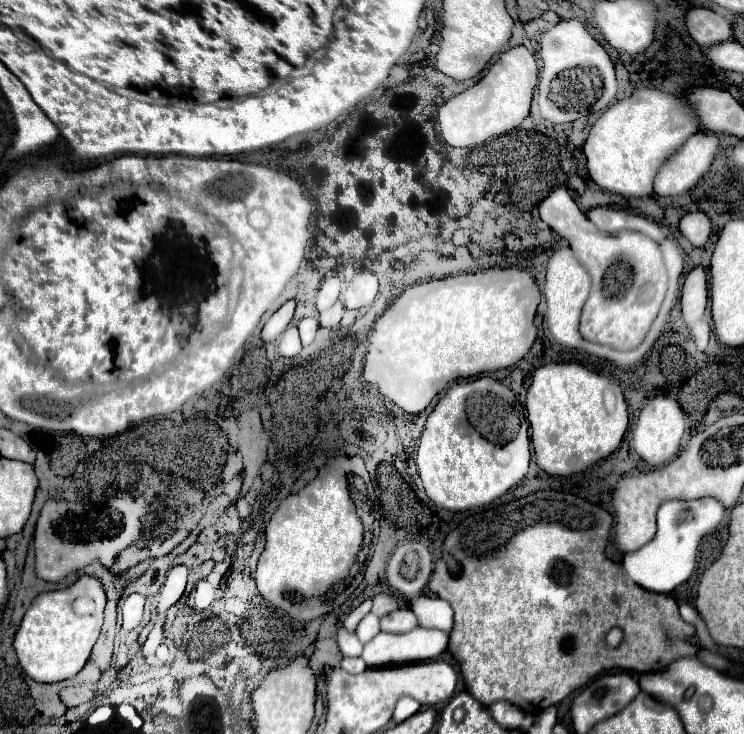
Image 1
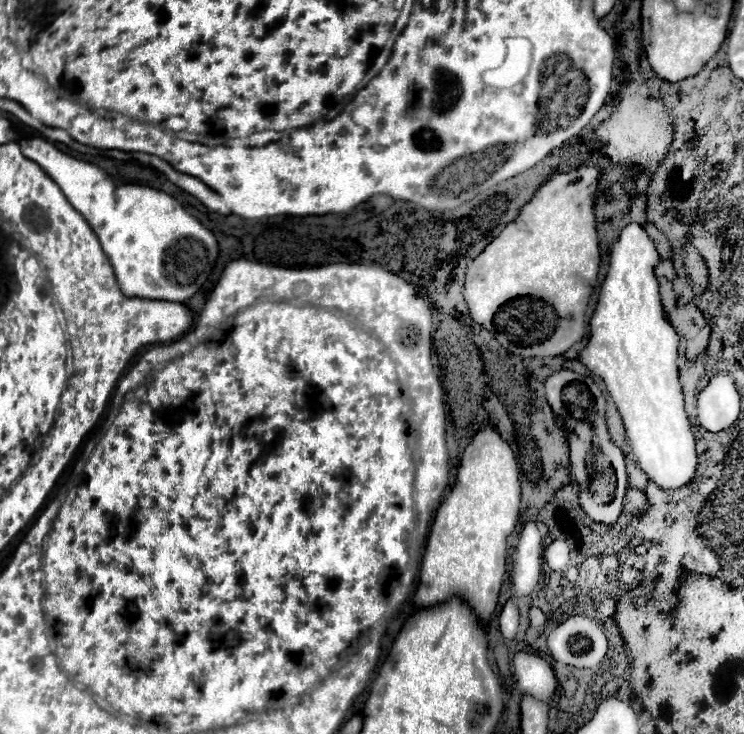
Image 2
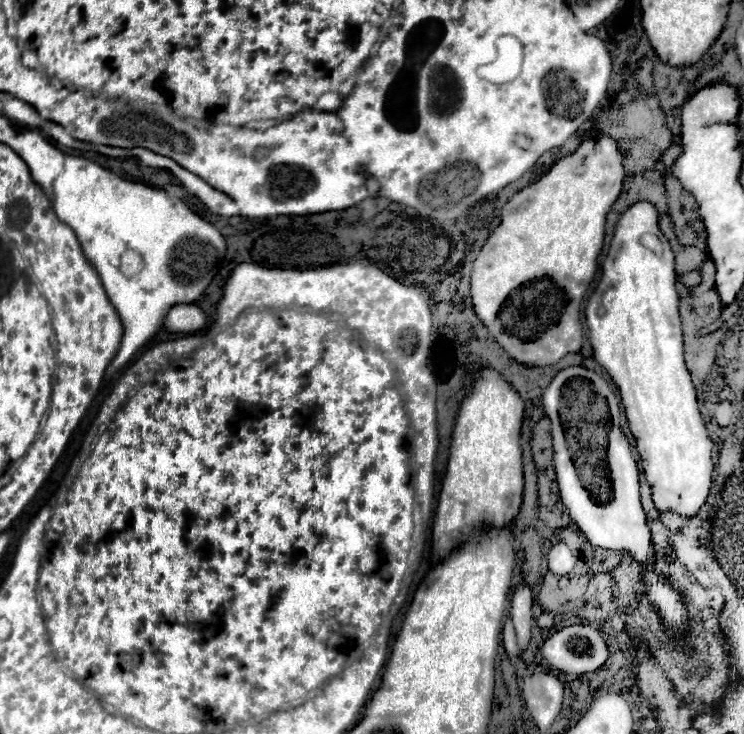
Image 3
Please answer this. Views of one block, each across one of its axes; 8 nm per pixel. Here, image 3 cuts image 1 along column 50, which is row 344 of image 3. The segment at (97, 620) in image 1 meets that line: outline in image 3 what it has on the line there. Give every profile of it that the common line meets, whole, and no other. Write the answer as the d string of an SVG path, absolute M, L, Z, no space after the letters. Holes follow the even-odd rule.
M636 202L622 214L602 264L602 278L586 304L586 326L594 352L592 358L606 370L618 388L656 508L672 510L680 516L694 516L706 502L712 482L712 440L700 418L696 390L684 364L674 252L658 228L658 210L650 202Z

